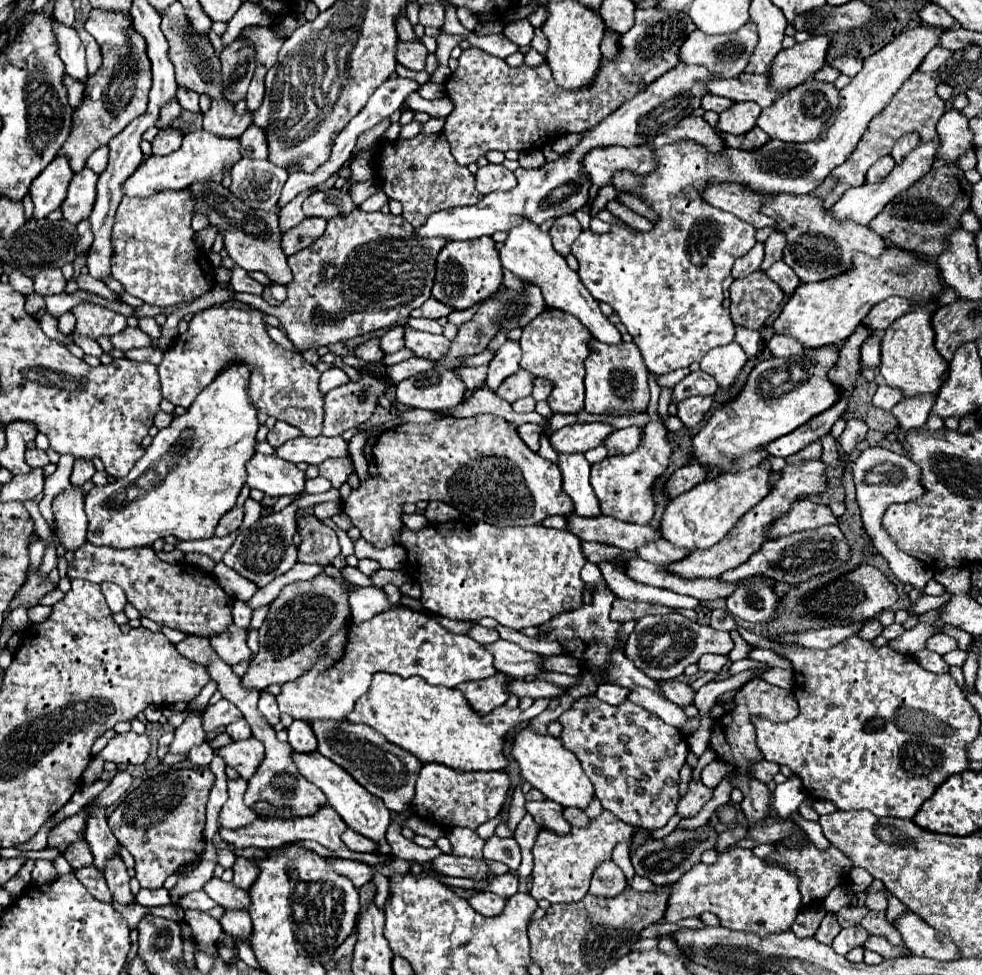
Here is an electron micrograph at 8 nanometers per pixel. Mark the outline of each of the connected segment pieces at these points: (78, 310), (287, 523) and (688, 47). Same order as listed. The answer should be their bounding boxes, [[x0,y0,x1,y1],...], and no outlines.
[[71,303,127,339],[223,499,297,589],[679,21,757,79]]

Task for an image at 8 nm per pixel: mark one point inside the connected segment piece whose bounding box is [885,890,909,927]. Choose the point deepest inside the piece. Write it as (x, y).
(895, 907)

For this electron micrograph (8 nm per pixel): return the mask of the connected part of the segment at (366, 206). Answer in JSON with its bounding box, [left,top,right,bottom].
[359,191,389,211]

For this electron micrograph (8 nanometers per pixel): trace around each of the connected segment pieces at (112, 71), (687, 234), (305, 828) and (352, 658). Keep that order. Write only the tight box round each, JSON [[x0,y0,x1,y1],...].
[[61,9,151,173],[571,27,941,375],[219,805,353,859],[277,609,497,719]]

